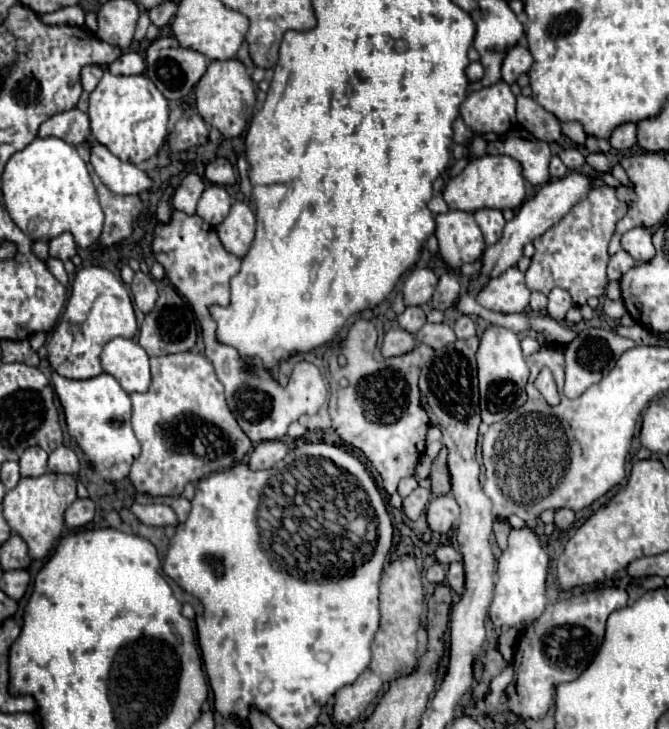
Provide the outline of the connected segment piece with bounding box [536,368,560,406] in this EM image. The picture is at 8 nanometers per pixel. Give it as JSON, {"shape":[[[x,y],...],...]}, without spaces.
{"shape":[[[544,368],[544,370],[540,372],[540,376],[536,378],[536,388],[542,392],[542,396],[546,398],[546,402],[548,402],[550,406],[556,406],[556,404],[560,402],[558,392],[556,392],[556,384],[554,384],[554,378],[552,378],[552,374],[550,374],[548,368]]]}

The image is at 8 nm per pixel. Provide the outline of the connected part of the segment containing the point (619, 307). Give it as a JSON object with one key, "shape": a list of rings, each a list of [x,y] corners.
{"shape":[[[606,298],[606,302],[604,302],[604,314],[610,316],[610,318],[614,318],[614,320],[620,320],[626,314],[626,306],[624,306],[622,300],[614,302],[614,300]]]}

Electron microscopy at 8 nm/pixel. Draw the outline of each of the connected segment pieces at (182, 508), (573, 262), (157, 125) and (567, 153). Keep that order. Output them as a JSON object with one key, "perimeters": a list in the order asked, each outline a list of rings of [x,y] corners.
{"perimeters":[[[[162,496],[162,498],[160,498],[160,502],[164,502],[164,504],[172,506],[172,508],[176,510],[176,514],[178,514],[178,520],[180,520],[180,522],[184,522],[184,520],[188,518],[188,514],[190,514],[190,502],[188,502],[184,496],[178,496],[178,498]]],[[[594,186],[588,192],[588,196],[584,200],[580,200],[556,226],[552,226],[546,234],[542,234],[540,238],[534,240],[536,254],[532,256],[532,264],[526,270],[526,286],[532,292],[540,290],[544,294],[548,294],[552,288],[564,288],[564,290],[570,292],[570,296],[576,302],[576,306],[586,304],[586,300],[590,296],[600,298],[604,294],[604,290],[606,290],[606,284],[608,284],[608,278],[606,278],[606,266],[608,266],[608,260],[610,260],[608,244],[610,244],[610,238],[614,236],[616,222],[624,214],[626,214],[626,204],[616,198],[614,188],[610,188],[610,186]]],[[[104,72],[104,78],[90,94],[90,128],[96,142],[106,146],[124,162],[140,164],[150,160],[164,144],[168,130],[168,100],[144,74],[114,76]]],[[[562,150],[558,154],[558,158],[568,166],[568,170],[578,170],[584,166],[584,156],[578,152],[578,150]]]]}

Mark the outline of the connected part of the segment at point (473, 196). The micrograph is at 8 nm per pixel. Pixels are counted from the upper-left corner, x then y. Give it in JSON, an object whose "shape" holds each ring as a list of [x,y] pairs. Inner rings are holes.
{"shape":[[[482,156],[472,160],[456,178],[452,178],[444,188],[444,200],[450,210],[464,210],[476,212],[482,208],[496,208],[496,210],[516,210],[524,202],[526,186],[522,178],[520,164],[510,156]]]}

